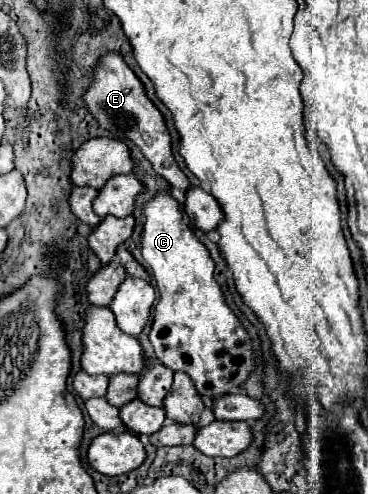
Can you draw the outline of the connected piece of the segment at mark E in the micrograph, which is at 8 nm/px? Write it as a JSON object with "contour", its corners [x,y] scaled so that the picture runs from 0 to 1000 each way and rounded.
{"contour":[[[304,105],[277,117],[277,130],[266,130],[266,146],[255,150],[255,170],[234,186],[228,202],[234,202],[245,231],[266,243],[266,251],[321,279],[348,275],[386,304],[386,312],[413,328],[424,352],[435,352],[462,377],[489,381],[495,389],[505,389],[516,381],[505,352],[484,340],[484,332],[467,316],[467,275],[451,259],[451,247],[446,247],[435,223],[397,194],[386,166],[342,134],[342,126],[326,109]]]}

